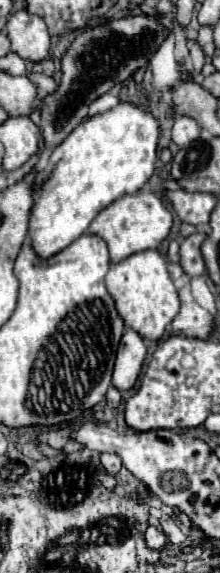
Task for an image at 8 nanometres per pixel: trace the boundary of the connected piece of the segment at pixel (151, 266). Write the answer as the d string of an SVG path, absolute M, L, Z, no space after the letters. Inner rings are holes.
M144 250L128 256L126 260L112 264L106 274L106 290L110 292L124 326L138 332L144 340L160 340L166 326L180 310L178 292L170 280L166 262L158 250Z

